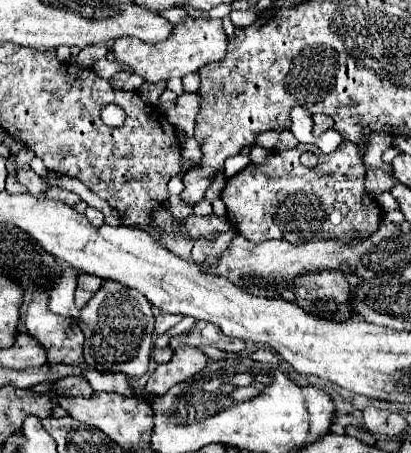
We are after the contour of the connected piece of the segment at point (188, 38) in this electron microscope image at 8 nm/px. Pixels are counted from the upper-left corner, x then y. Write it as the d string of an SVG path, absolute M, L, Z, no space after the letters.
M186 16L184 22L174 26L174 32L170 38L158 44L146 44L136 38L118 38L112 46L112 54L116 62L128 66L132 74L142 76L146 82L156 84L160 80L170 80L174 76L182 78L190 72L198 72L202 66L210 62L218 62L222 56L226 56L226 42L228 36L224 34L222 20L218 18L190 18Z

